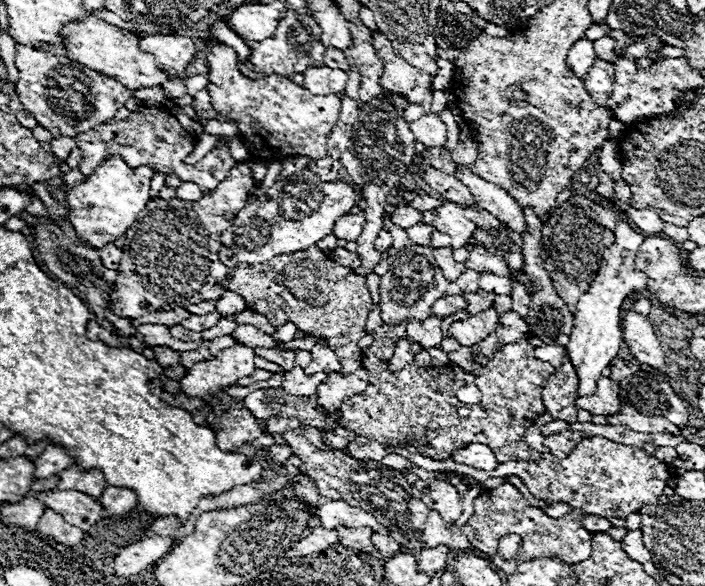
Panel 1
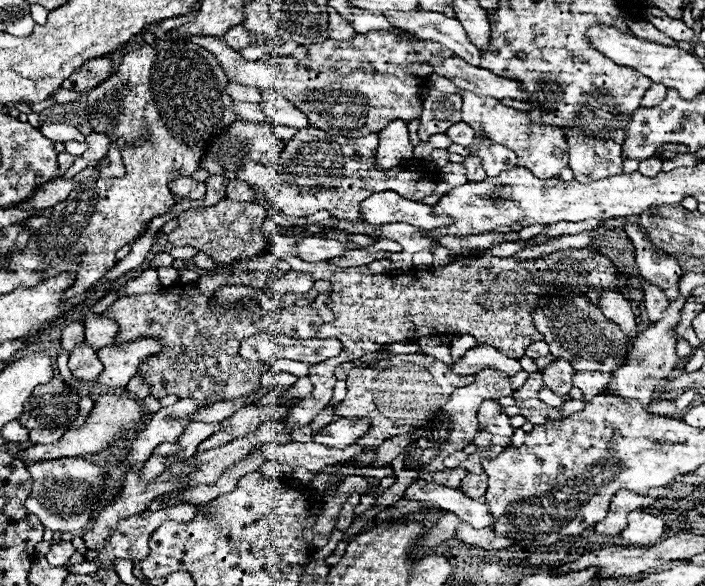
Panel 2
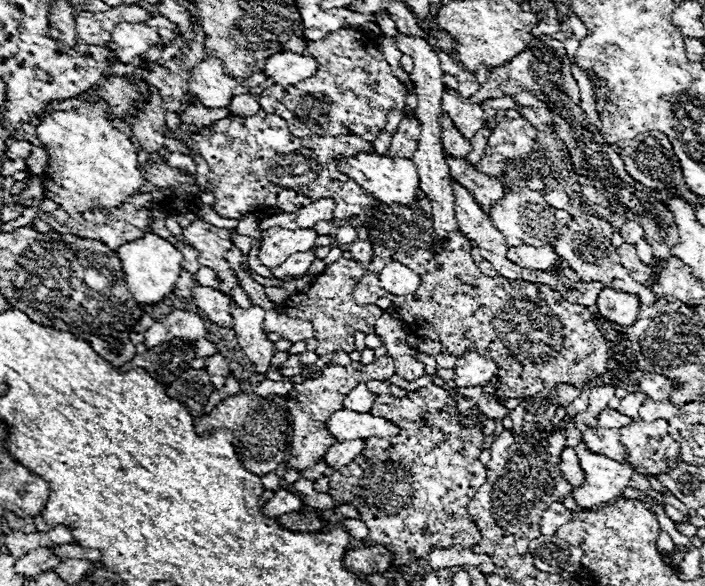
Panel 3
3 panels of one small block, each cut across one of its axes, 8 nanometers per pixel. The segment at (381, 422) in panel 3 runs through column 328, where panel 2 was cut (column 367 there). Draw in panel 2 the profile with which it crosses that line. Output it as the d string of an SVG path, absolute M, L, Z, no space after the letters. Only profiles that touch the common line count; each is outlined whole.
M338 418L336 422L328 424L320 432L314 434L314 442L324 444L324 446L334 446L334 448L346 448L354 444L358 438L362 438L370 430L370 420L348 420L348 418Z

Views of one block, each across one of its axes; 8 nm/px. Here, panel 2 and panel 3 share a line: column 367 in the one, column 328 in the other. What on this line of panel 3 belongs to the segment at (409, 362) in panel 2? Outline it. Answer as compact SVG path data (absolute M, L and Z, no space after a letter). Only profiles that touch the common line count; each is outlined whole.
M382 356L380 360L364 366L360 362L352 362L350 366L326 366L324 372L314 378L314 380L304 380L302 384L294 384L294 388L290 390L290 394L286 396L286 404L288 410L292 414L292 434L290 434L290 446L292 452L288 456L288 468L290 470L306 470L308 466L316 464L318 460L324 458L328 446L332 446L336 440L332 438L332 434L326 430L326 420L336 412L342 410L342 400L344 396L358 384L364 380L372 380L372 378L390 378L394 376L394 362L388 356Z

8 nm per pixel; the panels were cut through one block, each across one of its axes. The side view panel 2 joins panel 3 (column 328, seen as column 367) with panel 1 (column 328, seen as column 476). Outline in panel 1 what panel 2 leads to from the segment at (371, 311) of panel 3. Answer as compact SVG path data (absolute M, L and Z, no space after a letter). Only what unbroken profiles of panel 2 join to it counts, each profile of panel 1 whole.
M310 246L308 250L298 250L296 254L276 256L264 264L244 264L228 248L222 248L218 256L220 256L220 262L228 268L228 282L230 282L228 290L240 294L246 300L248 310L264 314L272 326L282 326L286 322L294 322L302 332L306 332L314 340L326 338L330 348L340 358L344 374L350 374L362 366L362 350L358 348L358 340L368 334L364 330L364 324L366 324L366 318L368 318L368 312L372 306L372 298L366 288L364 276L354 274L350 268L336 264L318 246Z

